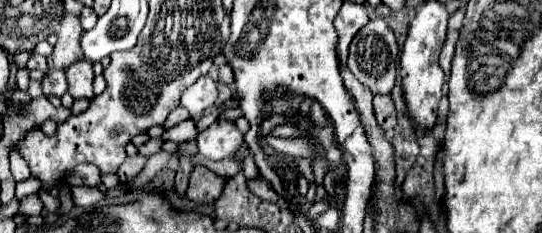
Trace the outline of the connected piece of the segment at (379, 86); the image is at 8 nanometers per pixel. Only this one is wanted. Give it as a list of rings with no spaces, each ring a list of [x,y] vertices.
[[[377,17],[371,19],[365,29],[361,29],[361,33],[357,33],[357,37],[353,37],[351,47],[349,47],[349,69],[351,73],[363,83],[369,85],[369,89],[373,93],[383,93],[389,95],[393,85],[395,85],[395,75],[397,75],[397,57],[399,57],[399,49],[397,49],[397,41],[395,41],[395,33],[391,31],[391,27],[387,25],[385,19]]]

